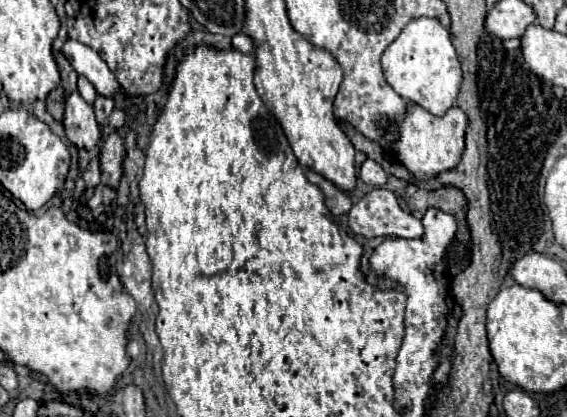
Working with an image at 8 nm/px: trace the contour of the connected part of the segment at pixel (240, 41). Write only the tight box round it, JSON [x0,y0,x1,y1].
[231,34,255,54]

